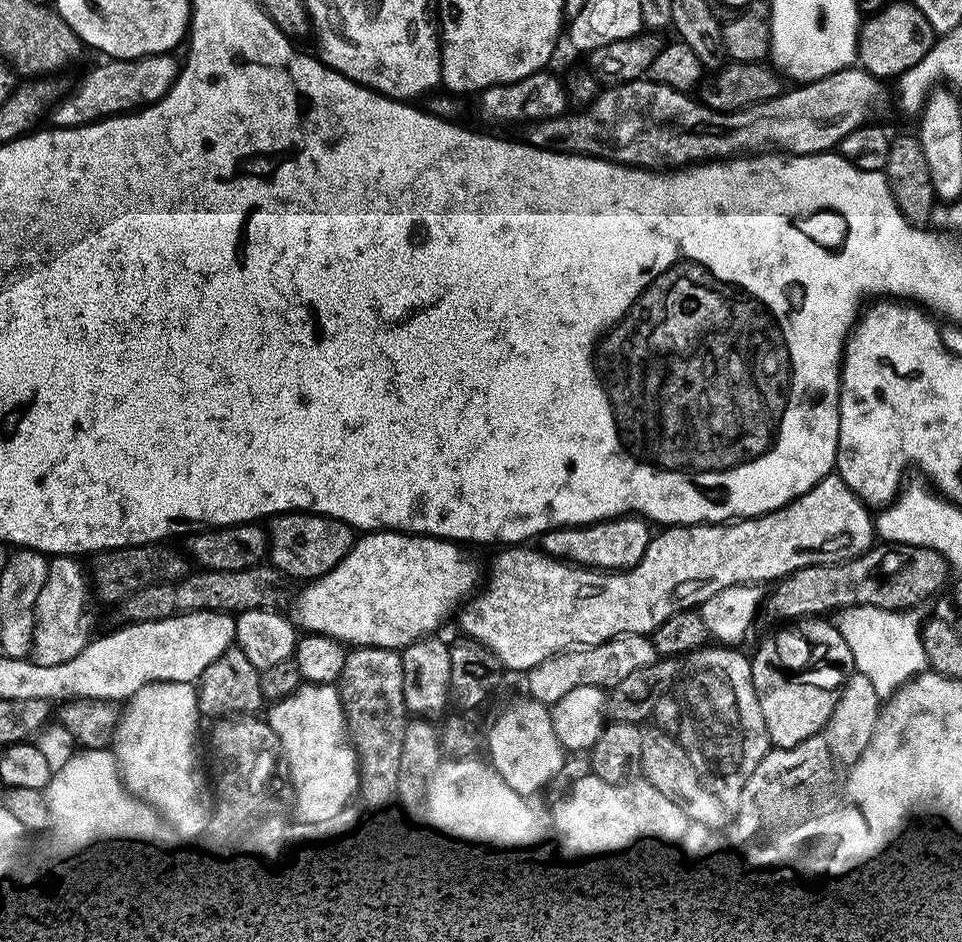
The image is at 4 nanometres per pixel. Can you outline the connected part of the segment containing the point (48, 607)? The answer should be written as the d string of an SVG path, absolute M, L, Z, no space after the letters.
M62 556L53 559L48 566L46 586L42 586L42 598L38 598L36 607L36 642L34 645L35 663L42 666L62 666L64 662L70 662L86 650L86 646L93 639L92 620L88 617L88 596L90 600L90 580L86 575L79 559Z

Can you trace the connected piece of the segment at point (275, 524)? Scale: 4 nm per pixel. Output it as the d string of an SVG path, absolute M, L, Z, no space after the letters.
M286 512L282 516L271 517L269 524L272 525L267 525L266 533L271 567L275 568L281 577L287 578L289 581L291 581L290 579L304 580L303 582L321 580L352 552L353 529L340 520L329 520L326 516L313 516L310 512Z

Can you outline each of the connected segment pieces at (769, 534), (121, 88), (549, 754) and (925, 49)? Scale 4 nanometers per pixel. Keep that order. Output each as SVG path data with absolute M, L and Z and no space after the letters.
M838 474L827 476L814 490L810 490L805 496L798 497L792 504L787 504L782 510L771 512L768 516L755 516L753 520L737 520L726 524L694 524L691 526L672 526L655 537L646 550L646 558L638 562L629 572L602 572L595 568L580 568L577 564L565 564L563 560L555 560L545 555L544 552L532 546L508 546L496 560L496 569L492 572L492 577L488 580L488 592L484 592L475 597L459 613L460 628L465 637L476 640L482 646L486 646L501 662L509 673L521 672L527 674L533 668L537 668L542 662L560 655L569 650L579 650L582 648L597 648L600 644L605 644L611 640L617 640L619 636L648 636L657 632L661 626L667 622L676 612L695 609L702 606L714 594L722 594L722 590L730 590L741 586L765 586L773 582L779 582L786 576L792 576L798 570L806 570L814 566L823 564L838 564L845 560L857 560L864 556L877 543L878 533L874 523L874 516L871 511L858 499L856 495L846 486L846 482Z
M175 55L143 56L141 60L114 60L96 68L68 97L51 109L50 120L58 128L85 128L113 116L131 114L145 106L157 104L180 77L181 61Z
M535 699L520 700L512 704L492 724L488 736L488 748L492 750L490 763L502 774L515 793L524 799L548 787L564 770L569 753L555 732L553 713Z
M892 2L887 7L881 9L880 12L869 15L863 21L860 29L858 64L864 71L876 77L877 80L881 82L891 80L892 82L906 74L908 70L913 70L914 66L918 66L930 54L932 46L937 40L937 33L932 31L928 19L910 2L904 2L904 4L895 4L895 2Z

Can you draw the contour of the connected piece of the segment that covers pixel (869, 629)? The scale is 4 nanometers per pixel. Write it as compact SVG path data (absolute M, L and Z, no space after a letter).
M849 608L843 613L842 631L856 659L855 671L874 682L881 701L887 702L909 684L929 671L922 620L915 611L884 612L881 608Z

